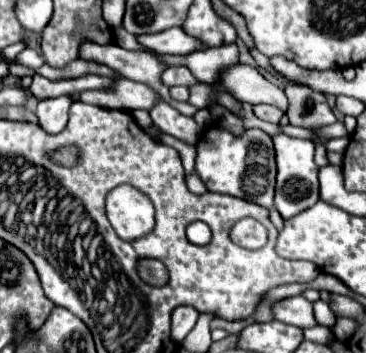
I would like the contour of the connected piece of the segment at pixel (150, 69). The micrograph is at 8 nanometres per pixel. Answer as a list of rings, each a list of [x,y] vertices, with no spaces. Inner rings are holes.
[[[84,42],[80,46],[80,58],[84,60],[94,60],[110,66],[124,78],[144,82],[152,86],[154,90],[160,90],[160,96],[172,107],[185,116],[193,117],[197,109],[188,102],[178,102],[171,98],[169,88],[160,82],[160,72],[166,68],[160,60],[146,52],[132,52],[124,50],[118,44],[94,44],[94,42]]]

